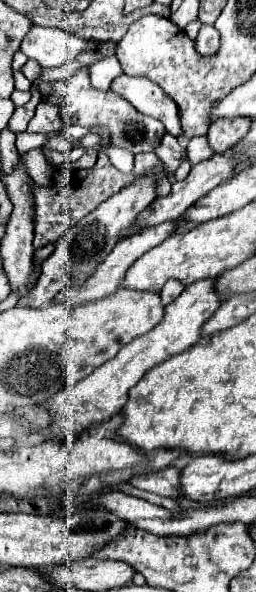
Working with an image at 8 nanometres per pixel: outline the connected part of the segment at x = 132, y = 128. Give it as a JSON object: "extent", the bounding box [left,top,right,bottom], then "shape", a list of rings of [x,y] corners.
{"extent":[21,59,165,155],"shape":[[[31,59],[25,63],[25,67],[21,71],[31,83],[37,85],[37,91],[41,93],[41,99],[45,103],[59,106],[59,115],[63,119],[63,123],[91,127],[91,129],[105,129],[105,131],[109,131],[111,143],[121,147],[121,149],[129,149],[135,155],[141,153],[141,151],[153,151],[159,145],[161,137],[165,135],[165,127],[161,125],[161,121],[139,113],[121,95],[117,95],[113,91],[93,89],[91,83],[89,83],[87,69],[79,69],[77,75],[73,75],[65,81],[55,81],[55,83],[41,81],[41,65],[37,65]]]}

